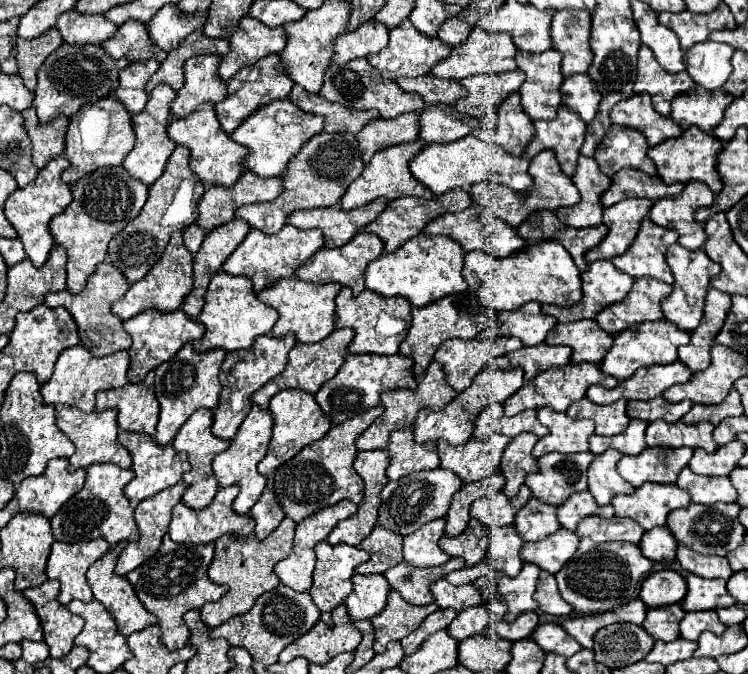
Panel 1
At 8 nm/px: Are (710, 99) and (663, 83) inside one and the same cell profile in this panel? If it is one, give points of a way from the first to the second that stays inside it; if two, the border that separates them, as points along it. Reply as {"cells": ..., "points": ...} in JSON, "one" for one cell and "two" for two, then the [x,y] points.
{"cells":"two","points":[[670,117],[672,100],[676,98],[676,96],[684,94],[684,92],[689,92],[690,90],[693,90],[697,85]]}

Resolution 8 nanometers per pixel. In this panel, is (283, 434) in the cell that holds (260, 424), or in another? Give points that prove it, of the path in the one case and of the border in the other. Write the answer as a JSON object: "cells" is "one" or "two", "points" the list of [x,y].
{"cells":"two","points":[[267,477],[260,474],[257,467],[266,455],[273,434],[274,419],[268,409]]}

